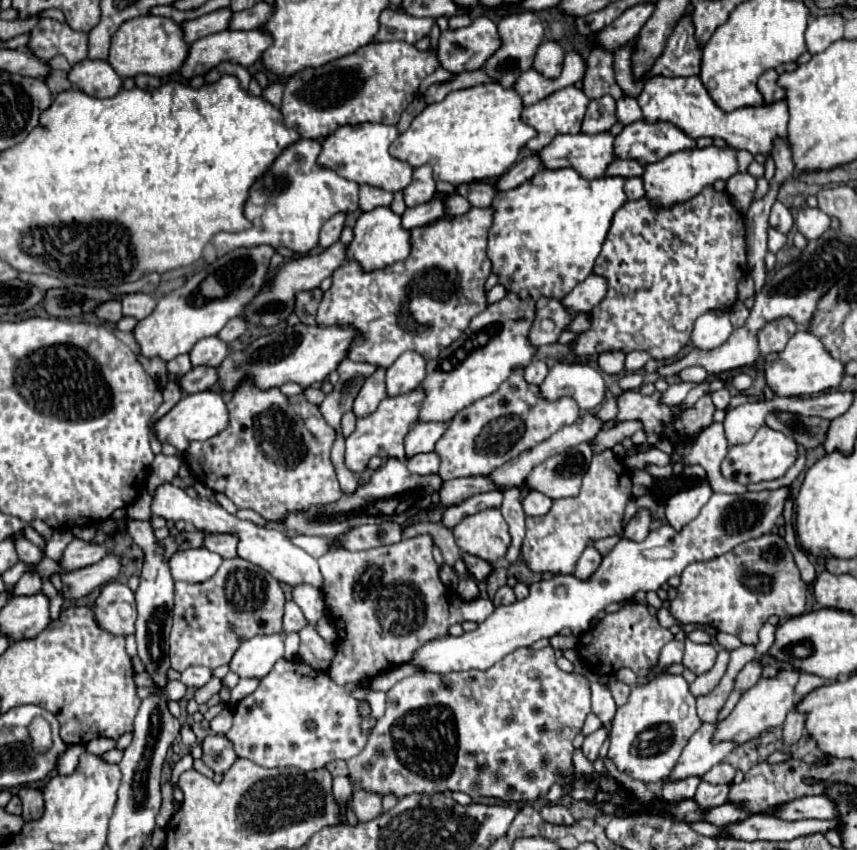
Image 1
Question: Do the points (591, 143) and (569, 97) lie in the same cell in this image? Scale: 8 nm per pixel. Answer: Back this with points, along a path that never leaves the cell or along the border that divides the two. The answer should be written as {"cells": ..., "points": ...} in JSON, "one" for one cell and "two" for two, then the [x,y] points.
{"cells":"two","points":[[538,154],[553,141],[553,138],[565,134],[579,134],[581,131]]}

